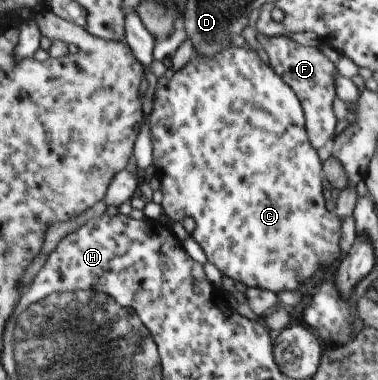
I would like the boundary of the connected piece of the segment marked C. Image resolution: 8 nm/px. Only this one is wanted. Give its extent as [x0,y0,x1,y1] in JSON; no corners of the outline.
[147,44,340,295]

